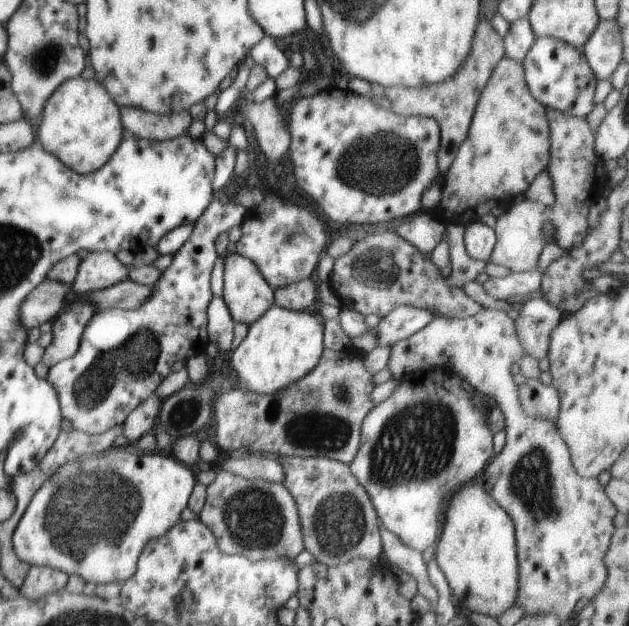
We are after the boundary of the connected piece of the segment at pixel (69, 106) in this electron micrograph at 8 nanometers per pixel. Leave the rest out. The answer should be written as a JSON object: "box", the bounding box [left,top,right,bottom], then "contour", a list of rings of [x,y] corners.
{"box":[37,76,126,175],"contour":[[[81,76],[67,80],[53,92],[40,119],[37,136],[43,148],[79,175],[97,172],[105,166],[126,135],[120,106],[111,100],[100,82]]]}

